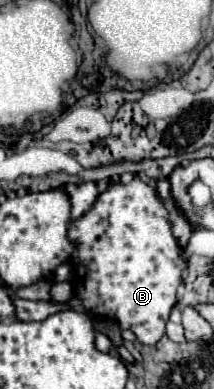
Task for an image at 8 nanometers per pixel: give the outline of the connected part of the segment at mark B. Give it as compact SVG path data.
M139 177L127 185L121 181L109 185L107 191L97 197L91 211L71 221L69 239L79 243L75 251L75 295L85 311L111 317L121 329L131 329L141 343L155 345L165 333L165 323L177 303L177 289L183 283L183 271L187 269L185 251L173 235L169 213L155 187Z

